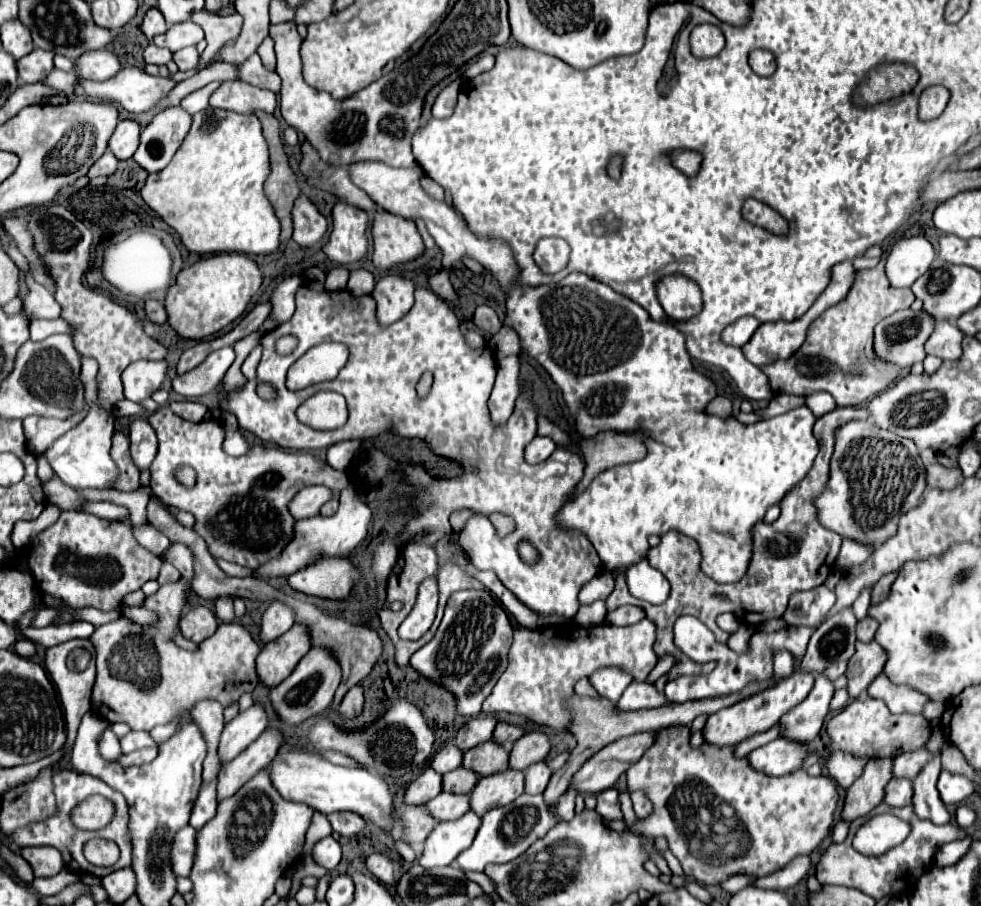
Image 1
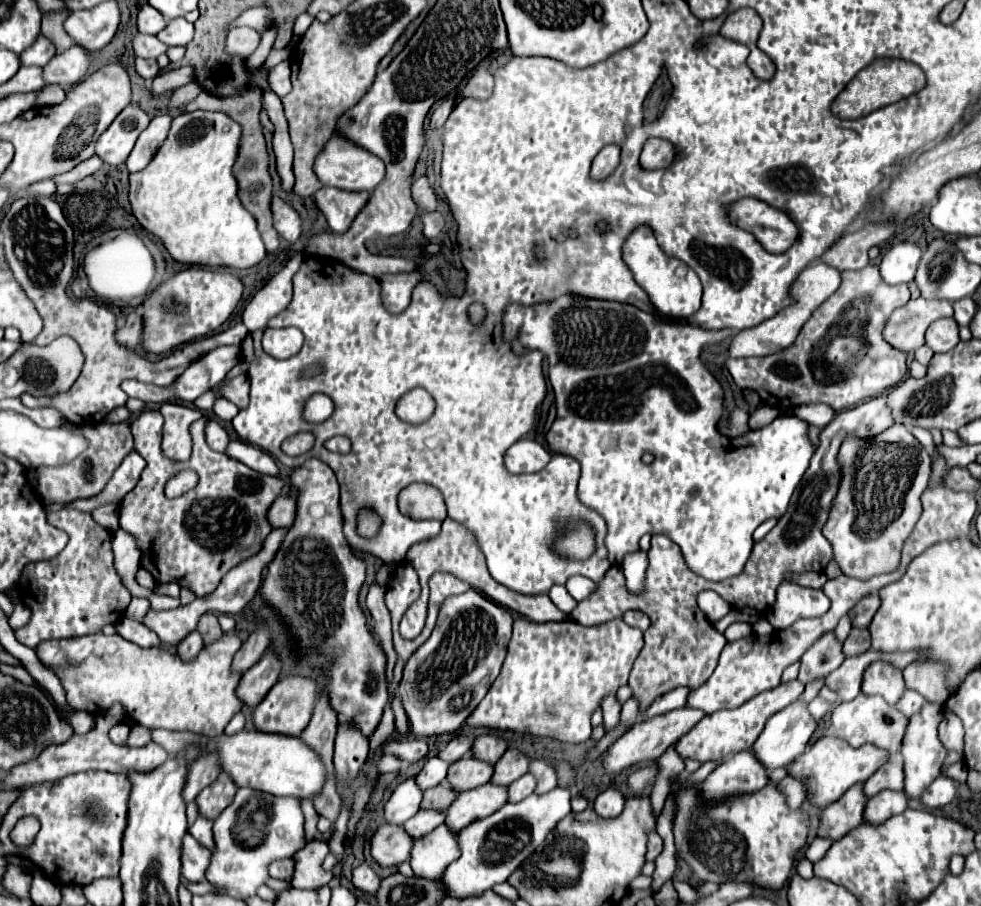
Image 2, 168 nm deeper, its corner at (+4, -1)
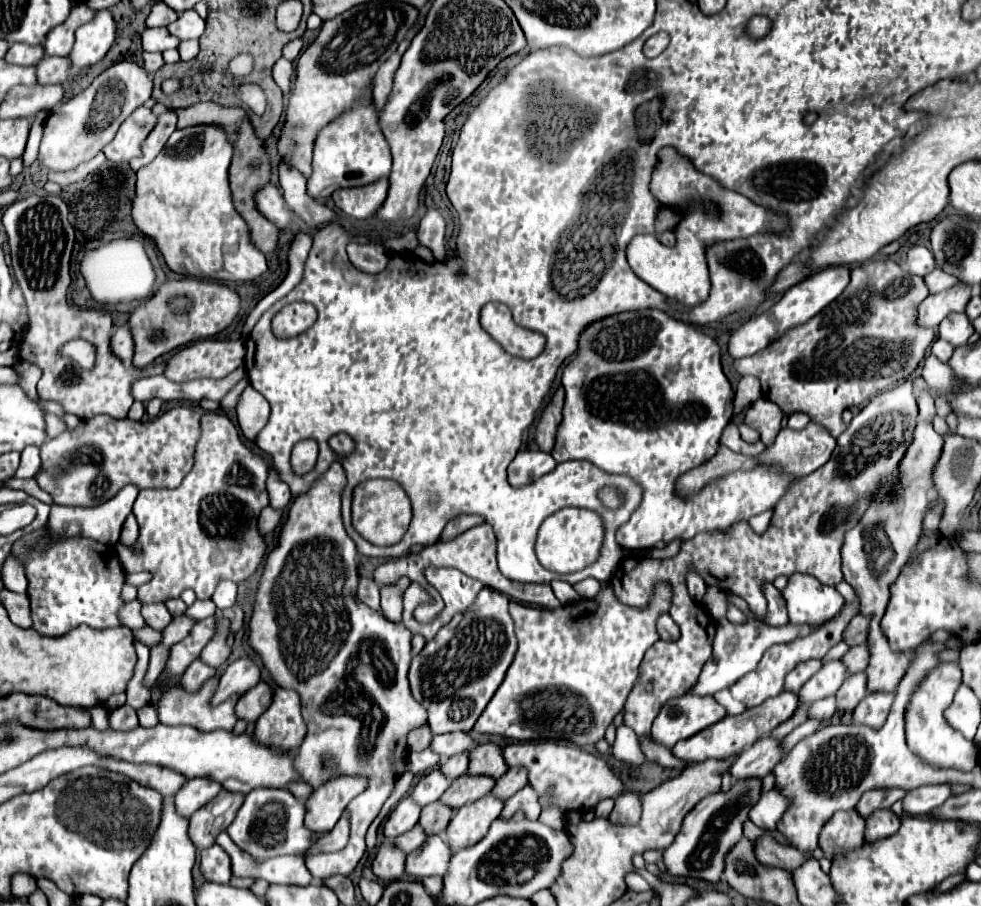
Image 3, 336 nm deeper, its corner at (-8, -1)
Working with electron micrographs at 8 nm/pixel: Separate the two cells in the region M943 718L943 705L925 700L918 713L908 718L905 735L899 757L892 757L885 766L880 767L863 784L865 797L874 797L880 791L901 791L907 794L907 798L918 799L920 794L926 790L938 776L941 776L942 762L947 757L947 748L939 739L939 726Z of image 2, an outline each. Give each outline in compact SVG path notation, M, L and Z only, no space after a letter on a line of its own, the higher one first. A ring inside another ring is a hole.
M925 700L918 713L908 718L899 757L903 762L904 789L907 798L918 799L938 776L941 776L942 762L947 757L947 748L939 739L939 726L943 718L943 705Z
M892 757L863 784L865 797L874 797L880 791L901 791L904 789L903 762L900 757Z

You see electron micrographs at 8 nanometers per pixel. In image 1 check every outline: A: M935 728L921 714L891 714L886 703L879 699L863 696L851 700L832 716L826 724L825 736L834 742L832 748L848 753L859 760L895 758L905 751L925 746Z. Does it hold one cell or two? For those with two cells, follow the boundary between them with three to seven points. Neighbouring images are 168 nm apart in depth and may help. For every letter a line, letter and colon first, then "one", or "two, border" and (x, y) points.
A: one

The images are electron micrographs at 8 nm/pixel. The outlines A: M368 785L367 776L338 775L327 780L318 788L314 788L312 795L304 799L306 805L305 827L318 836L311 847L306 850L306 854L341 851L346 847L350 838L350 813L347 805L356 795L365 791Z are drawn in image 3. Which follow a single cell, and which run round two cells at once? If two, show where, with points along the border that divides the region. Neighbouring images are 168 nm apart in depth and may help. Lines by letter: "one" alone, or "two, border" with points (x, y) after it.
A: two, border (347, 808), (326, 833), (317, 835)

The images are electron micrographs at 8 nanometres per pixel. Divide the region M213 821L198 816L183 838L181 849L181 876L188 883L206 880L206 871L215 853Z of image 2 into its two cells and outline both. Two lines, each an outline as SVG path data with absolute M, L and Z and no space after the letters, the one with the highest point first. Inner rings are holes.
M198 816L195 823L188 830L188 834L194 837L203 847L215 853L216 844L213 839L213 821Z
M190 834L183 838L181 849L181 876L188 883L201 883L206 880L206 871L211 862L210 850L198 843Z

